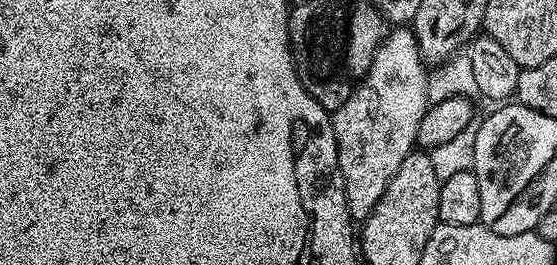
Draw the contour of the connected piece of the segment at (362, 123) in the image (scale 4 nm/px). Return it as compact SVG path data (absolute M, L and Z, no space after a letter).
M390 28L381 40L381 46L375 51L375 59L367 75L354 89L351 99L347 99L347 103L343 103L343 107L335 110L331 117L339 171L343 175L343 187L347 195L347 211L354 222L364 223L373 214L375 203L379 203L379 199L383 199L383 191L387 191L387 183L391 183L395 171L399 171L403 159L407 159L407 155L414 152L419 119L423 119L426 109L430 106L430 90L427 62L419 51L419 43L412 28Z

